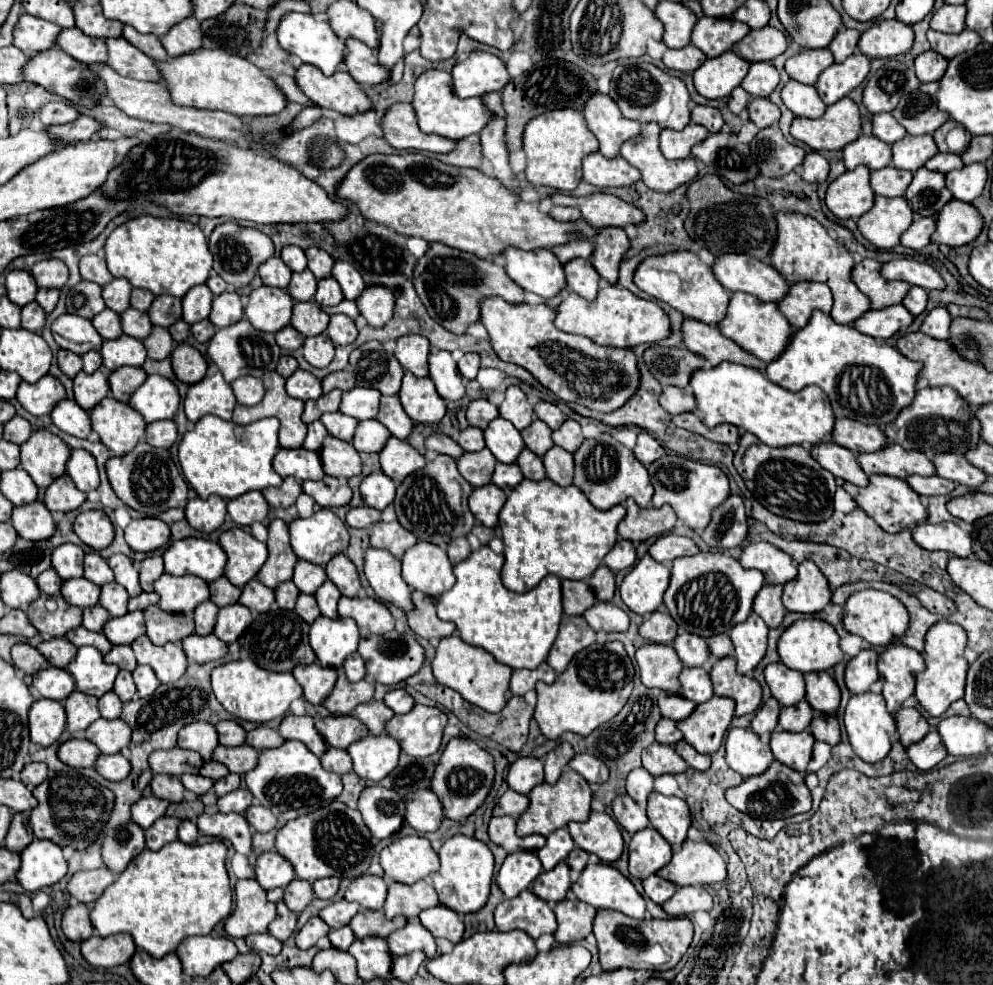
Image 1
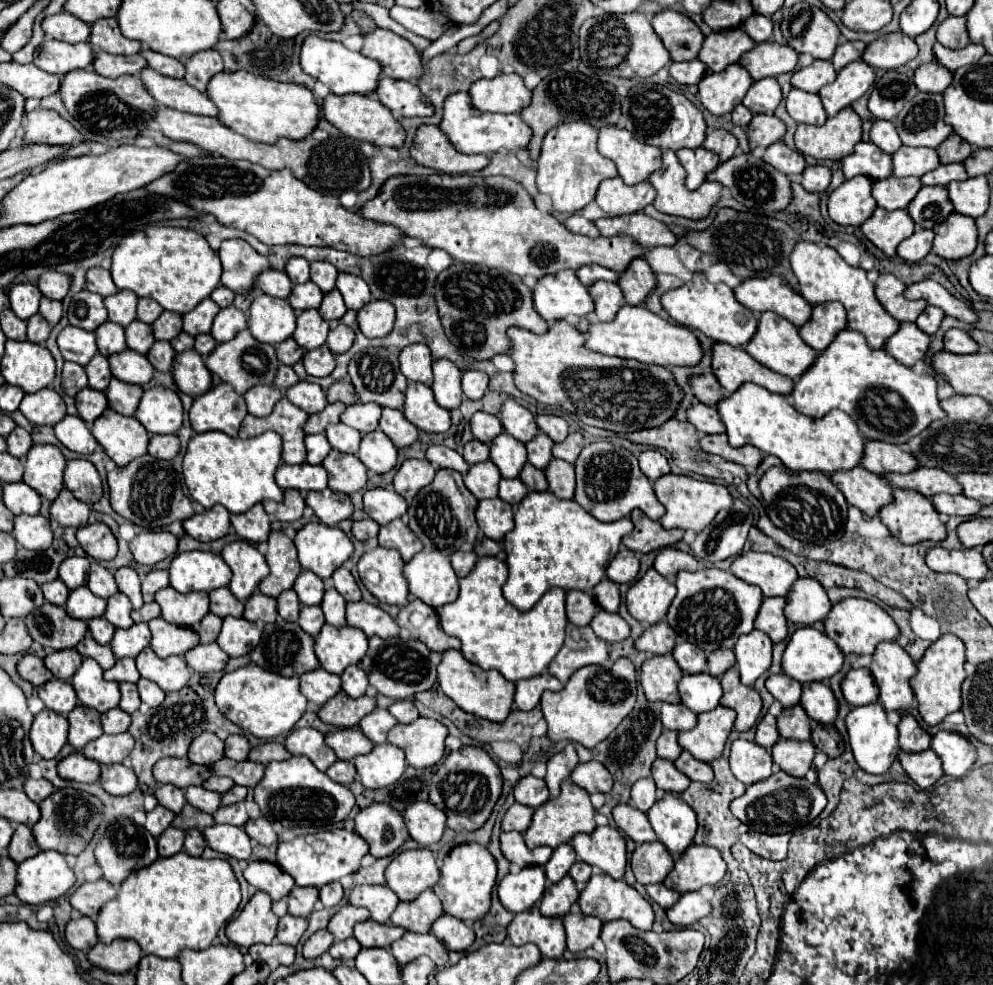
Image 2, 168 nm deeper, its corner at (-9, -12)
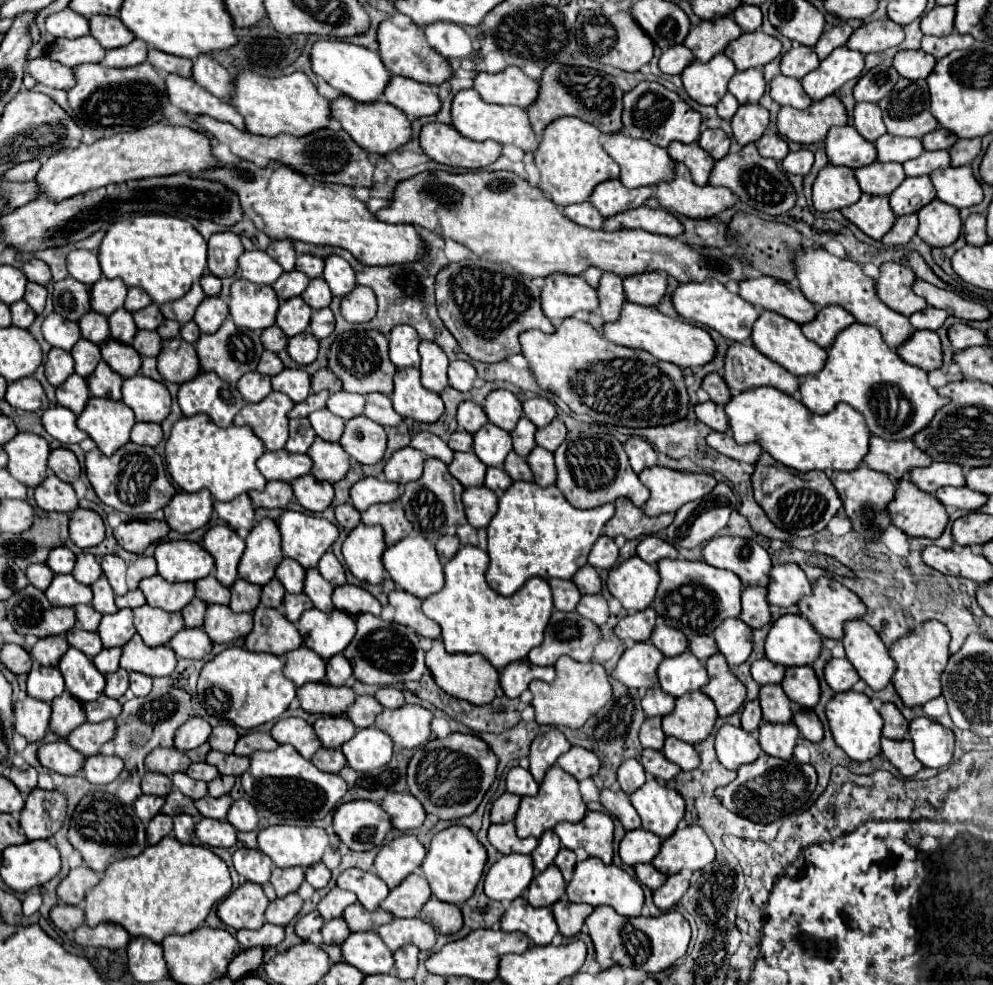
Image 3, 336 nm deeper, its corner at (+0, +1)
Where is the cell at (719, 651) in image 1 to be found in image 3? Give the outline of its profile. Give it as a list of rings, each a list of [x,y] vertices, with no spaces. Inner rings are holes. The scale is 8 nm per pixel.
[[[699,635],[695,639],[689,641],[689,651],[701,661],[705,663],[717,649],[715,649],[715,639],[711,635]]]

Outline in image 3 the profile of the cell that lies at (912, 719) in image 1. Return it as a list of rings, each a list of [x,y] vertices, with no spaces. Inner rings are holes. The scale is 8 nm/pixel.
[[[883,703],[879,713],[885,721],[883,737],[887,737],[887,739],[905,739],[907,737],[909,721],[899,713],[899,709],[893,703]]]

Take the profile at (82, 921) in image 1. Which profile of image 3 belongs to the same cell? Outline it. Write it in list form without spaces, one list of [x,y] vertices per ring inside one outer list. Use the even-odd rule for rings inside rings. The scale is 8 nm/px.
[[[57,905],[51,909],[51,921],[55,923],[57,929],[69,933],[69,931],[75,931],[79,925],[85,923],[85,913],[81,907]]]

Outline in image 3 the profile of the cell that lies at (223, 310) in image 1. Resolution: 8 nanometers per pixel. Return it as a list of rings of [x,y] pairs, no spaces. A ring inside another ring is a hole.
[[[205,297],[197,307],[193,321],[199,325],[201,333],[215,333],[215,329],[219,329],[219,325],[227,317],[229,317],[227,303],[223,303],[219,297]]]

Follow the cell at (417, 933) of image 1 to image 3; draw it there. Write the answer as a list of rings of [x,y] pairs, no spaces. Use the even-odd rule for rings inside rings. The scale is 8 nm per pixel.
[[[419,917],[415,919],[393,919],[387,925],[381,925],[377,929],[379,937],[385,941],[385,945],[395,951],[403,945],[417,945],[421,951],[431,951],[435,947],[437,933],[431,925],[421,921]]]

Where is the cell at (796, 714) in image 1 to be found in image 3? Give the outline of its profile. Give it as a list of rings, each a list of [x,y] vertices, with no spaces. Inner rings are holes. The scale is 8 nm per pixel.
[[[763,685],[759,691],[759,703],[763,719],[769,723],[789,723],[793,713],[789,707],[789,697],[779,685]]]

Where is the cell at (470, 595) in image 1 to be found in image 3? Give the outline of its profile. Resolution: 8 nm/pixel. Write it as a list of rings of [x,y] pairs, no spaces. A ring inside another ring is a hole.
[[[465,545],[445,565],[445,587],[423,601],[423,613],[441,627],[447,653],[481,653],[495,669],[525,659],[543,641],[543,631],[553,613],[551,589],[545,579],[529,579],[515,595],[503,597],[485,581],[489,557],[483,549]]]

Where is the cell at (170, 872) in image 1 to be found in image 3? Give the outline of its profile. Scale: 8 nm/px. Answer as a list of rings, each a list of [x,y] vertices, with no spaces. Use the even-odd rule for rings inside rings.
[[[165,837],[157,845],[145,847],[137,857],[115,861],[105,869],[99,885],[89,889],[85,895],[85,919],[89,927],[99,925],[101,921],[113,921],[133,937],[143,935],[155,943],[161,943],[167,935],[185,935],[201,927],[211,907],[227,897],[229,891],[231,875],[223,859],[219,859],[211,849],[203,845],[183,845],[173,837]]]

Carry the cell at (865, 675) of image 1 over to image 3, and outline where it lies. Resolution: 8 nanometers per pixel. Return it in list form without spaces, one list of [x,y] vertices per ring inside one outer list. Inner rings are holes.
[[[831,659],[825,665],[825,681],[835,693],[849,691],[859,681],[859,675],[855,673],[853,665],[847,659]]]

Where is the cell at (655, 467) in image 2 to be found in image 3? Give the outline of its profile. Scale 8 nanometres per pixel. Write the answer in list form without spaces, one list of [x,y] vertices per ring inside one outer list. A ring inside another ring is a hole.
[[[629,437],[625,441],[625,453],[629,457],[629,463],[635,473],[641,473],[647,467],[653,467],[657,463],[655,449],[641,437]]]

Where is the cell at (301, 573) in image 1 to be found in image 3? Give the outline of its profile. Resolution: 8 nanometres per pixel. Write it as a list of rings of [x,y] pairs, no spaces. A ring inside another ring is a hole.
[[[287,557],[275,569],[275,579],[281,581],[281,585],[285,587],[287,593],[301,593],[303,591],[303,577],[305,577],[303,567],[297,561],[287,559]]]

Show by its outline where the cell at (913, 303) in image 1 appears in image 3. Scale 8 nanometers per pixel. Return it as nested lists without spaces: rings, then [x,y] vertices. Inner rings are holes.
[[[927,307],[923,313],[915,313],[909,317],[913,329],[929,329],[929,331],[937,331],[945,319],[949,317],[947,311],[941,311],[941,309],[935,309],[935,307]]]

